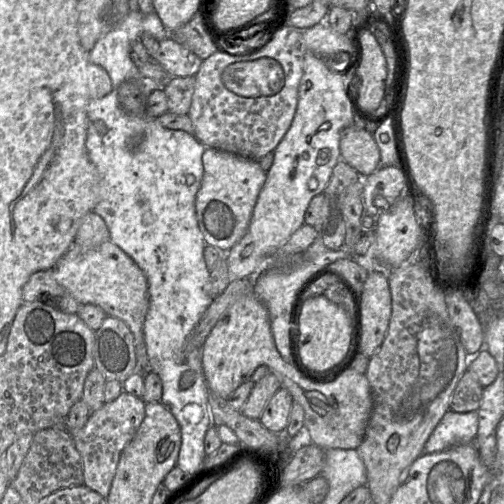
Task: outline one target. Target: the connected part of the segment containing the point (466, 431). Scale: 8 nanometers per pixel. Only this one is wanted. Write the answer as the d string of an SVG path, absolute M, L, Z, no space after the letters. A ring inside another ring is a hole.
M448 410L425 443L423 453L433 454L460 444L473 443L478 427L478 411L457 413Z

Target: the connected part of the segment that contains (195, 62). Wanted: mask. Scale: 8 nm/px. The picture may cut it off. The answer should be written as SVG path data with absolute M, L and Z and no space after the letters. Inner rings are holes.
M170 38L159 42L158 55L154 61L171 77L195 76L203 62L196 54Z

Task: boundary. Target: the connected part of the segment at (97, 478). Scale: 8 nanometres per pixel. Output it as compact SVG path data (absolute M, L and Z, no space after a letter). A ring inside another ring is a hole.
M122 392L114 401L90 414L87 423L72 434L75 447L83 461L84 485L105 499L108 497L120 455L133 438L145 417L142 398Z

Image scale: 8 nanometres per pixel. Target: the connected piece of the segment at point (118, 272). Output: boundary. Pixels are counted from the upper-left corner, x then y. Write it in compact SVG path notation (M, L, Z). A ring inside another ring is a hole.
M110 240L103 243L99 247L92 250L83 250L80 246L70 246L69 250L65 253L65 255L58 261L58 263L52 269L54 273L54 278L57 280L59 284L61 284L64 288L66 288L70 294L77 300L80 304L94 304L101 307L108 316L116 317L124 321L129 329L131 330L134 336L134 345L136 352L136 361L137 361L137 370L139 369L139 373L145 371L145 374L150 373L150 369L148 368L148 356L146 349L146 342L144 337L144 321L149 308L149 292L148 292L148 282L143 273L143 271L139 268L139 266L134 262L134 260L128 256L121 248L119 248L116 244L111 242Z

